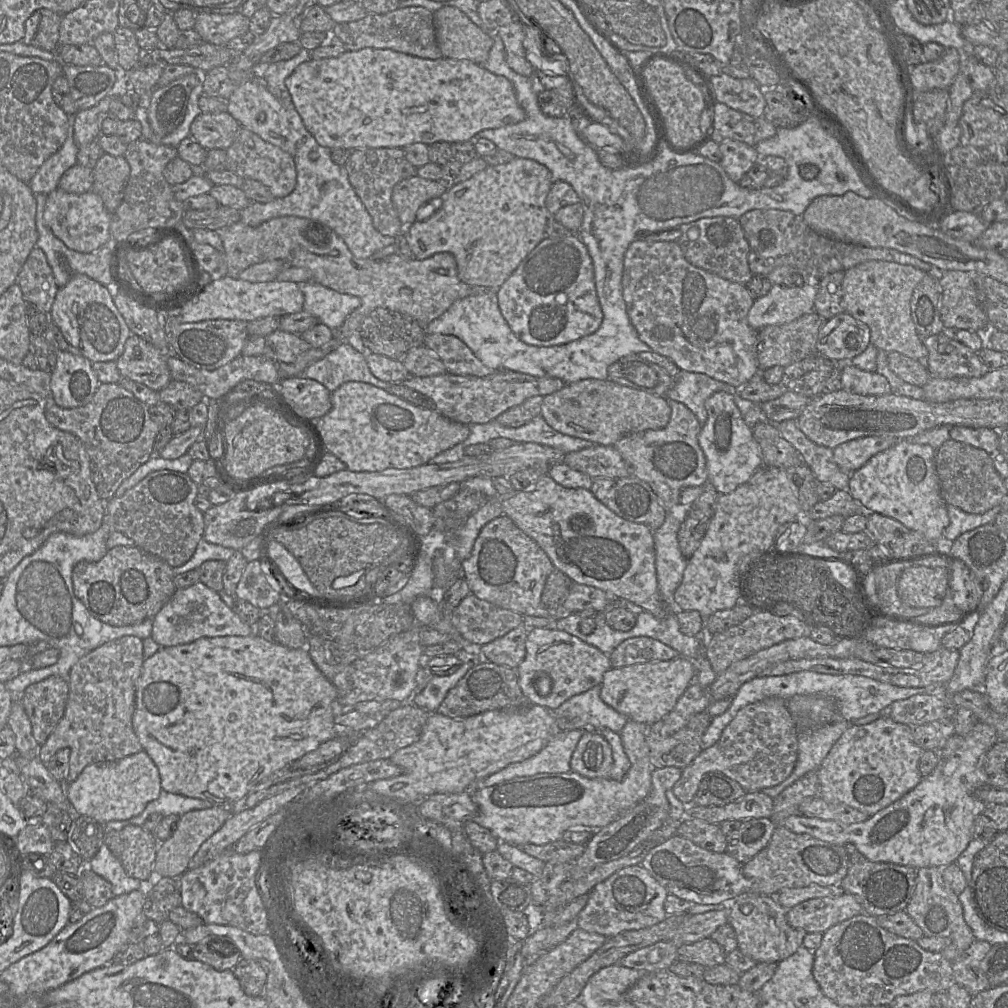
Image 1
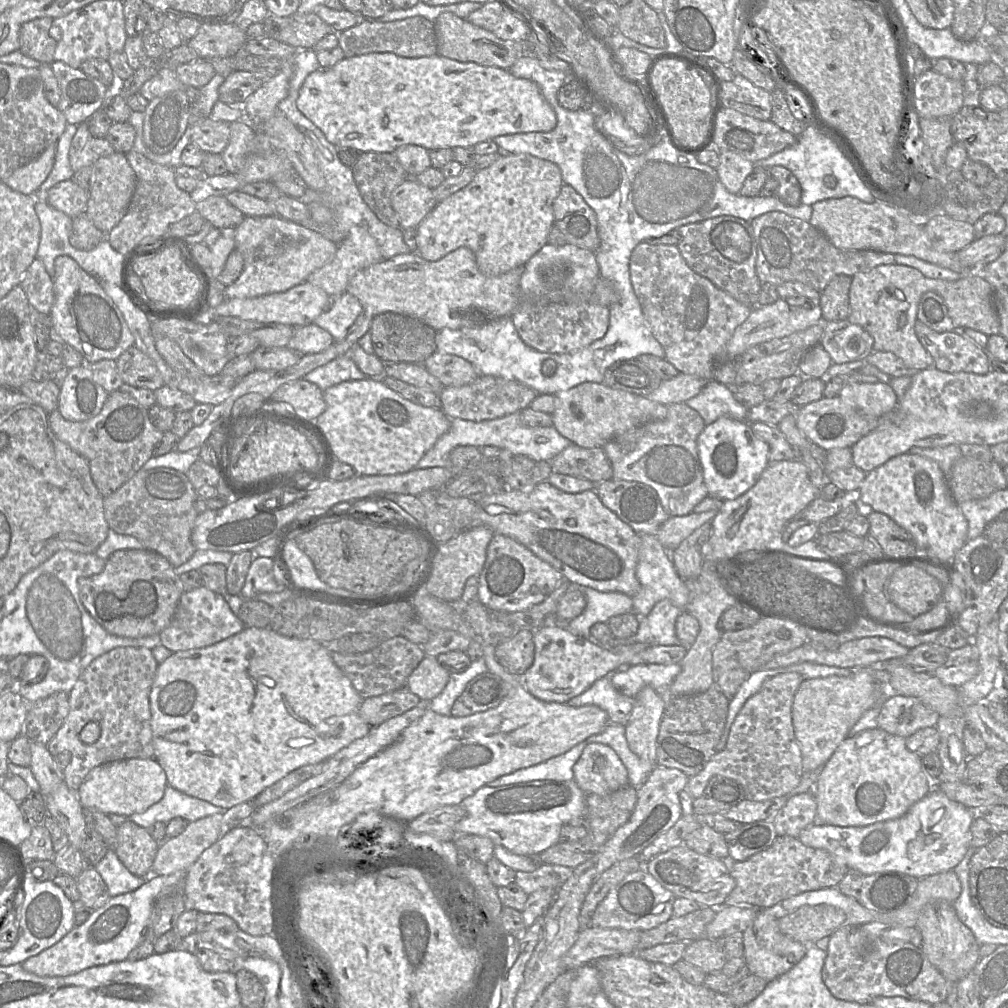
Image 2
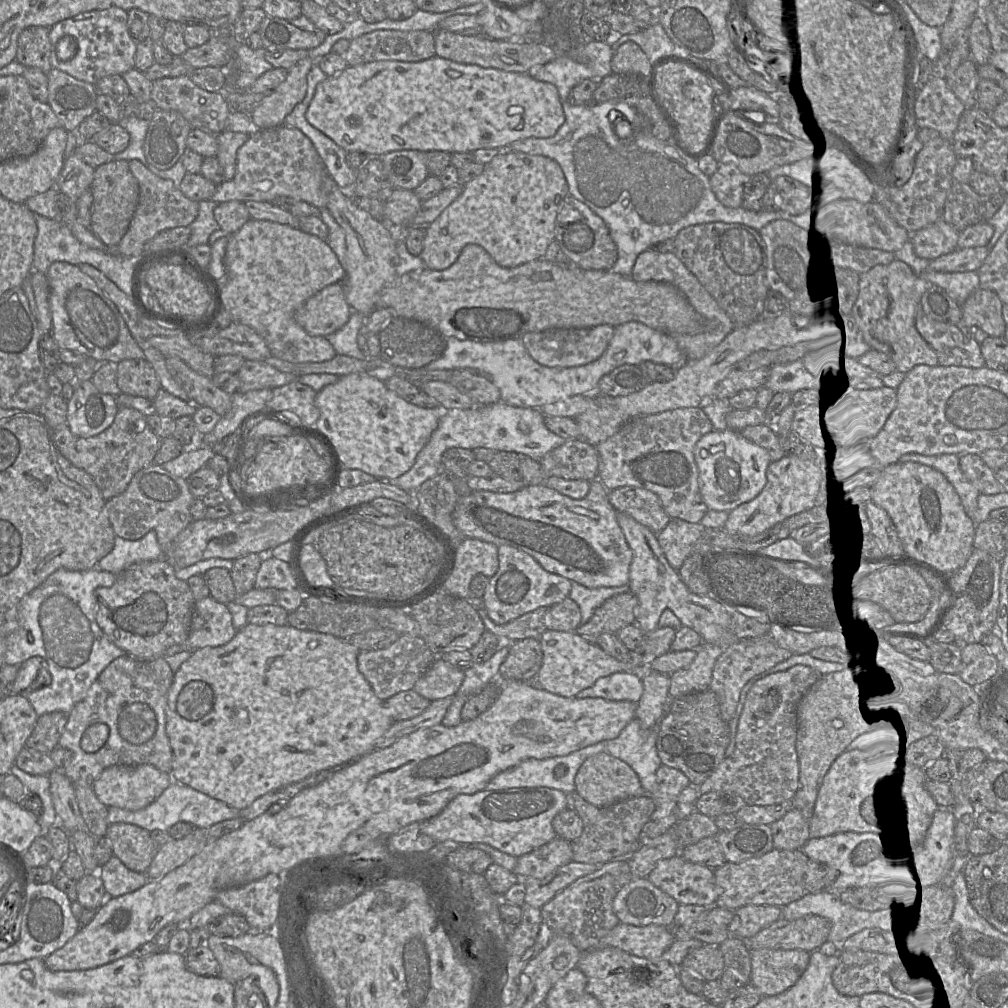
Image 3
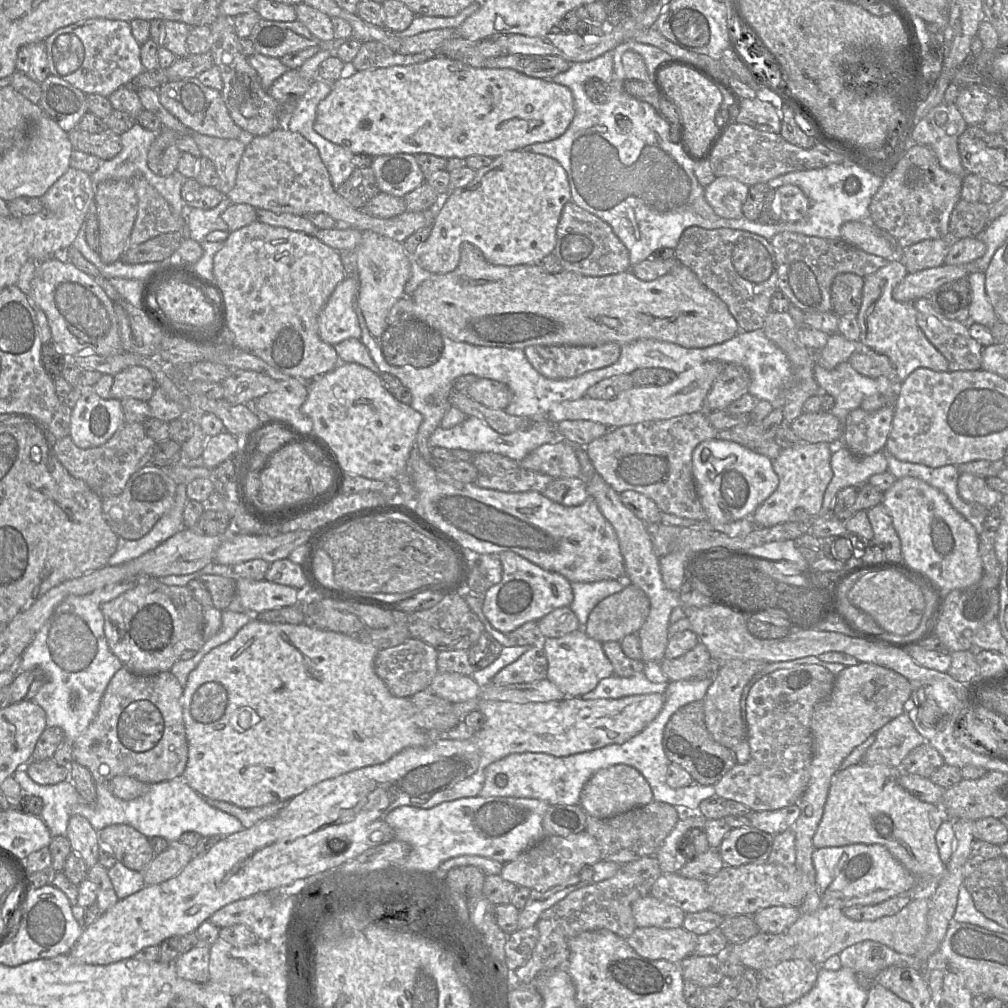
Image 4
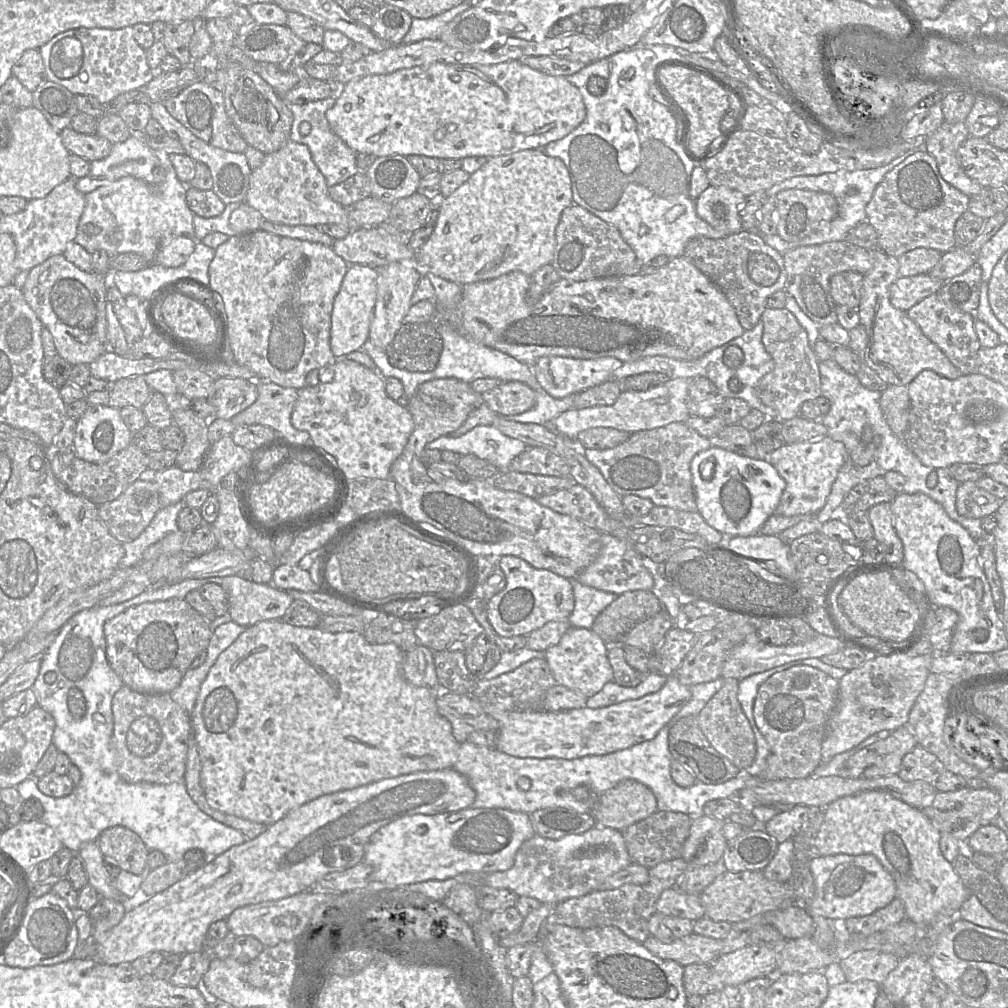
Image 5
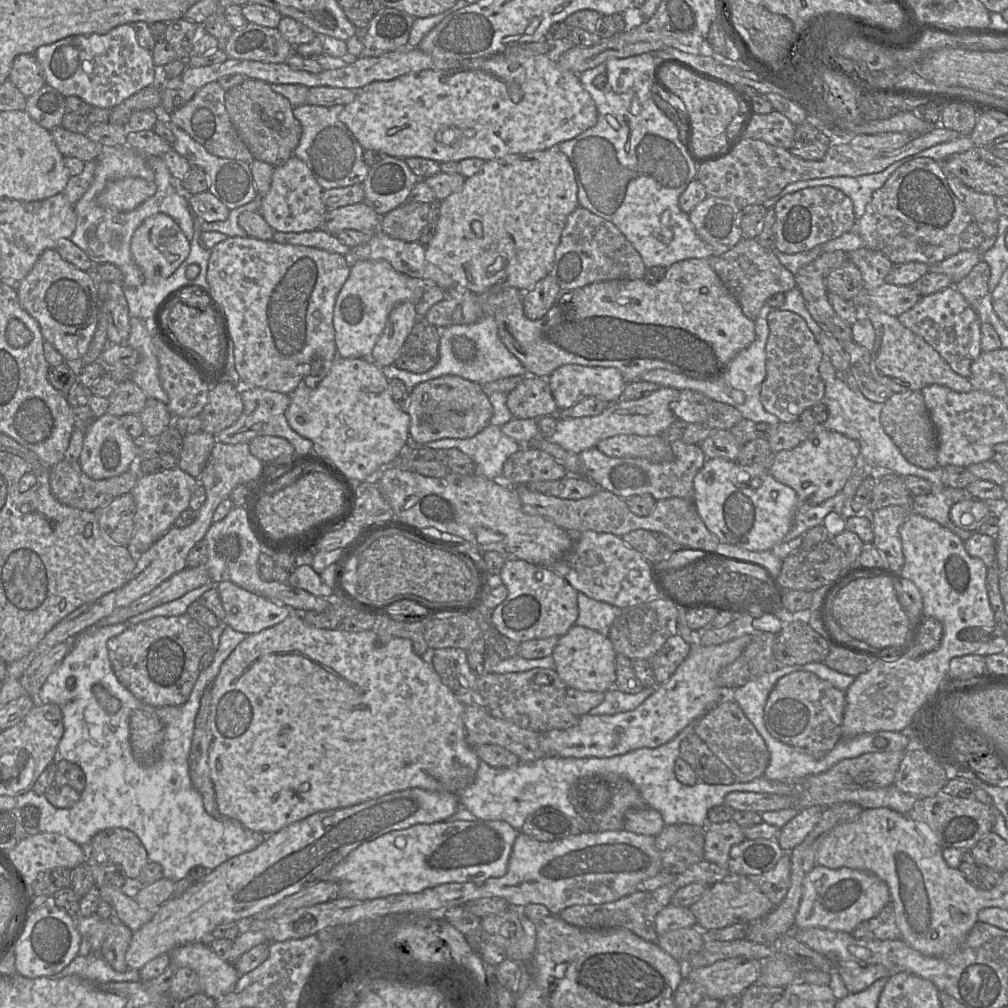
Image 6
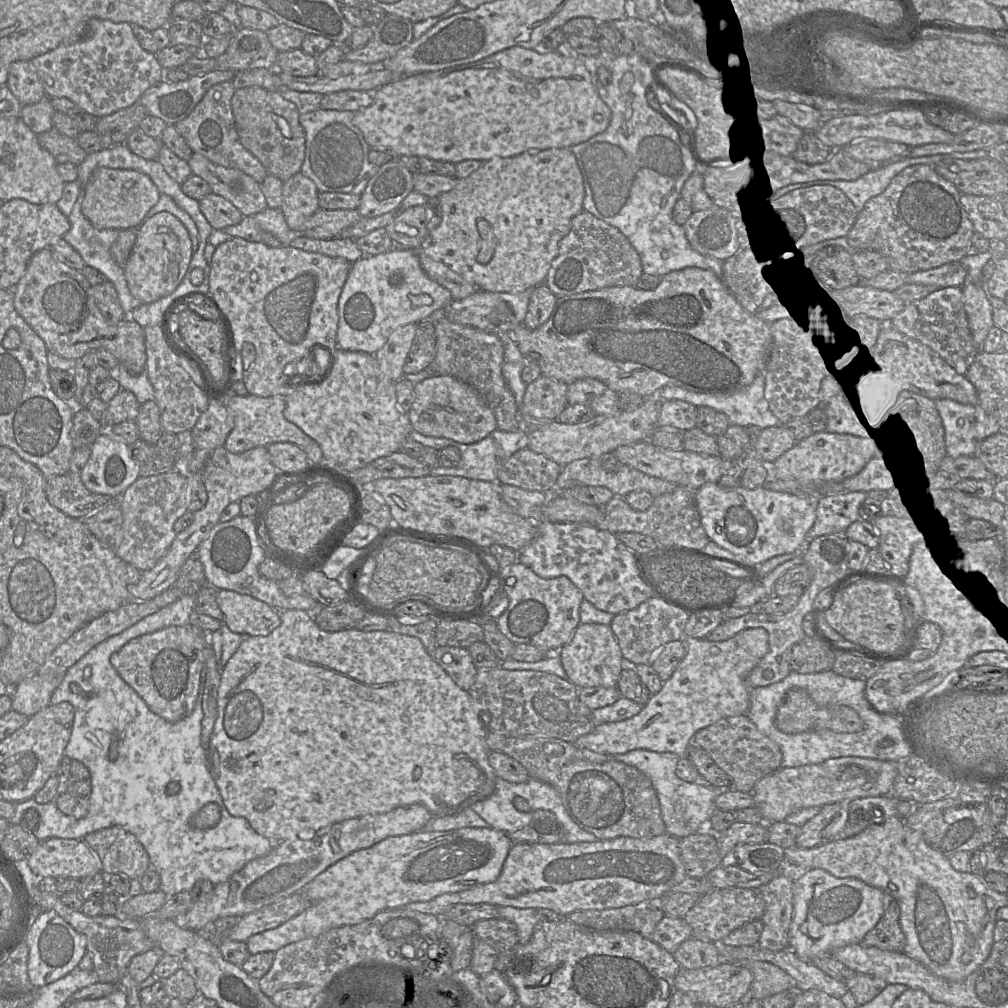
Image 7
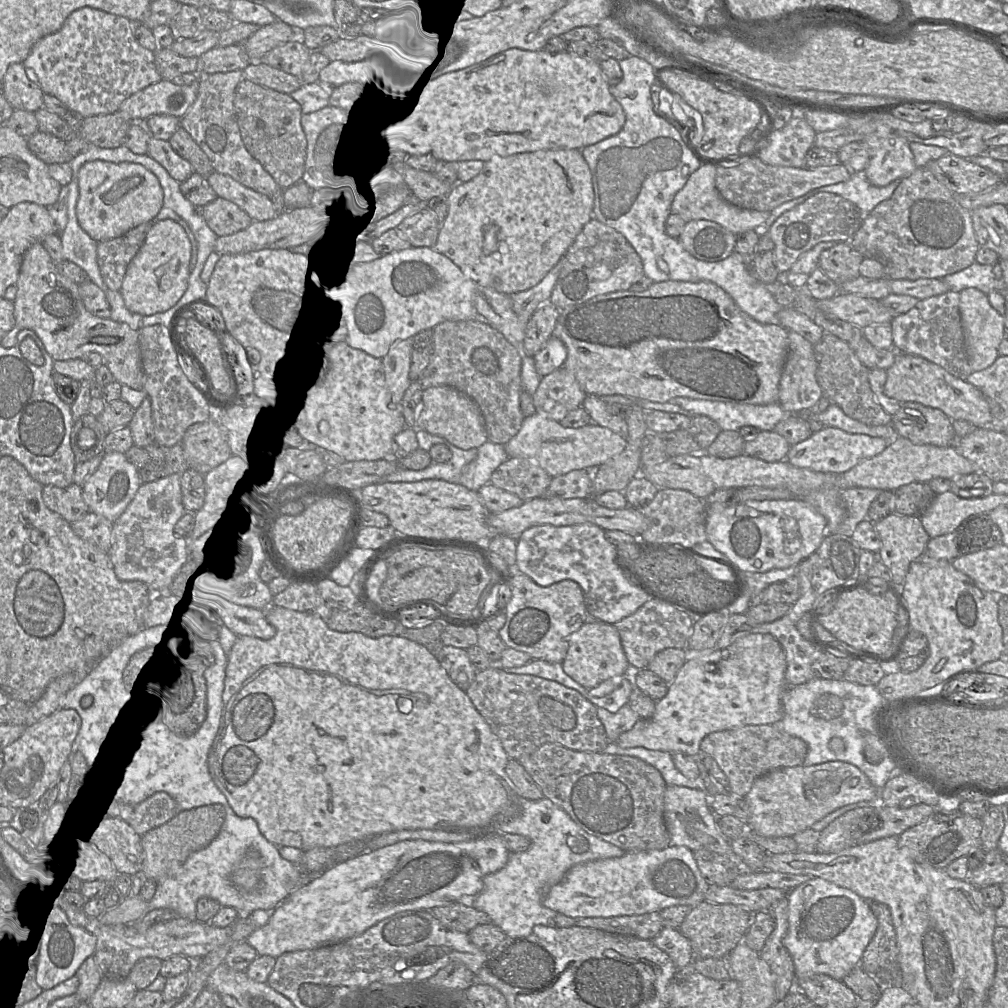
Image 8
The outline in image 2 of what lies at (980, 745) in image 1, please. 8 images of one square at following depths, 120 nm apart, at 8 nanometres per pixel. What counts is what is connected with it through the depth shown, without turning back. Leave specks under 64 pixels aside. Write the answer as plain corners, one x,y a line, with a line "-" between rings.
933,782
933,788
932,790
921,800
916,802
912,807
908,810
908,812
903,815
900,818
892,819
892,820
886,820
883,822
876,822
874,824
863,826
863,827
841,827
841,826
835,826
835,825
825,825
825,824
819,824
815,822
814,824
808,826
807,828
803,829
800,832
799,840
808,847
815,848
815,849
822,849
830,852
833,854
837,859
841,860
841,862
846,865
848,869
853,869
856,871
859,871
862,874
870,875
880,872
899,872
903,873
909,876
913,876
917,879
921,879
930,875
938,874
947,872
950,870
953,870
957,864
960,863
960,861
965,856
967,850
971,846
971,823
974,820
976,816
976,812
963,804
950,800
945,793
943,793
939,788
934,787

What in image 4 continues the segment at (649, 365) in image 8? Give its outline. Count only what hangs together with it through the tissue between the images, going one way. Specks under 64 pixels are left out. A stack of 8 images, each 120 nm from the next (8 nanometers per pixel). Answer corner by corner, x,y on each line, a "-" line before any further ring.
463,243
460,252
460,262
455,270
447,274
432,274
422,282
411,295
413,300
413,318
438,331
443,336
456,342
466,342
483,347
503,347
524,350
528,346
599,346
609,342
616,342
620,346
642,339
654,339
671,342
685,348
706,348
721,344
732,339
739,331
739,326
729,312
727,305
710,289
704,286
688,267
681,264
668,274
658,277
653,281
642,281
629,270
618,274
601,277
583,276
574,272
561,271
550,274
538,265
502,266
489,263
480,249
471,243

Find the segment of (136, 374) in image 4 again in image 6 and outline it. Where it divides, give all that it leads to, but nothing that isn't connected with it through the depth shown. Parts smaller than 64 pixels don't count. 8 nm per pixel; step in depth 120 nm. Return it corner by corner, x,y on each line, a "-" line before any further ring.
126,380
117,383
107,399
107,413
120,417
125,414
139,415
145,406
147,396
132,380

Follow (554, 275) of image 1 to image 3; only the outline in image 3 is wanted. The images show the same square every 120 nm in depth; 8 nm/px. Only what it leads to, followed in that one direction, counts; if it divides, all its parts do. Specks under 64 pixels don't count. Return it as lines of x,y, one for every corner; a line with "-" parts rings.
602,324
588,328
549,328
522,336
523,345
530,356
547,367
575,367
591,363
602,356
614,334
615,327

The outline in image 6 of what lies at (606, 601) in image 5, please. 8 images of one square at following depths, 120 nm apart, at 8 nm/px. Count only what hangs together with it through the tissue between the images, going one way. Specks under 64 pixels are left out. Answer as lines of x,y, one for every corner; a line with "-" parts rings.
579,592
578,617
575,625
587,627
607,635
614,620
621,614
622,609
609,603
597,601

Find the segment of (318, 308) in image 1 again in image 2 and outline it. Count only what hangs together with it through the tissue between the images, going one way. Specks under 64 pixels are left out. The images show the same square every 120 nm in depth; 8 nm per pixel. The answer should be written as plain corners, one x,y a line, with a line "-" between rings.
346,292
331,298
331,306
317,317
314,324
329,332
334,341
342,341
348,329
363,313
363,307
359,299

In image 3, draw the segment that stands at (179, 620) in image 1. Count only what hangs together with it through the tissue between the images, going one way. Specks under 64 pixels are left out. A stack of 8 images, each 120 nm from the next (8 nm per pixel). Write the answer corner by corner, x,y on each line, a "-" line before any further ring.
211,596
196,600
188,638
182,644
183,651
225,645
236,633
232,615
225,604
217,602

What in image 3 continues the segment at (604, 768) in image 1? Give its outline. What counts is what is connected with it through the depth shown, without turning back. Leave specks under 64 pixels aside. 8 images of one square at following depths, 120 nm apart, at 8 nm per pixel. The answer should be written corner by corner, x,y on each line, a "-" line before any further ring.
603,752
588,757
582,763
575,776
575,792
597,807
646,794
638,775
627,763

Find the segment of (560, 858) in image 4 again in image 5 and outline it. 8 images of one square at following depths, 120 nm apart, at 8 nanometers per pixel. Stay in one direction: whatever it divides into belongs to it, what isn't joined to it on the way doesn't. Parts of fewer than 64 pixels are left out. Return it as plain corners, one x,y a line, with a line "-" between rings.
595,825
582,834
568,835
558,840
534,835
521,845
513,866
505,871
492,872
483,877
461,873
446,880
427,880
402,885
396,889
420,893
432,901
442,902
457,884
469,884
474,887
485,884
511,890
518,897
529,896
541,903
556,905
568,898
597,890
604,879
630,863
631,859
621,831

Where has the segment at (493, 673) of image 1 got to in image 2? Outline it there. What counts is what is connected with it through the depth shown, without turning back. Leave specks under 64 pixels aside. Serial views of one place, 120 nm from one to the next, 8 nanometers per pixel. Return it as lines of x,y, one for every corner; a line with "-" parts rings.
485,671
475,676
456,699
451,716
465,717
497,707
508,693
508,684

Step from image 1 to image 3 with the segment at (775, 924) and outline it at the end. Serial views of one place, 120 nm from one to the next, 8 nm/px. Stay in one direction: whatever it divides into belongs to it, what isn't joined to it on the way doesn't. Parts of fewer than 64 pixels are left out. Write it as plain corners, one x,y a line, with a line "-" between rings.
750,950
750,983
763,997
781,994
803,975
809,965
810,954
804,950

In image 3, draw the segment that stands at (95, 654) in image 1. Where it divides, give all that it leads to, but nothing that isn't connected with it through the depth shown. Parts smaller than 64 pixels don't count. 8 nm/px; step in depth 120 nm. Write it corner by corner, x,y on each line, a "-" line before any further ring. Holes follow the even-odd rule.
124,655
113,660
91,685
86,697
78,702
68,714
67,724
59,739
58,746
68,749
72,754
70,764
63,771
74,785
90,785
101,773
115,765
148,764
171,773
173,768
173,751
166,733
167,695
172,685
174,673
164,657
152,660
138,660
-
102,723
108,726
109,736
103,747
95,753
85,752
80,745
84,731
93,724

